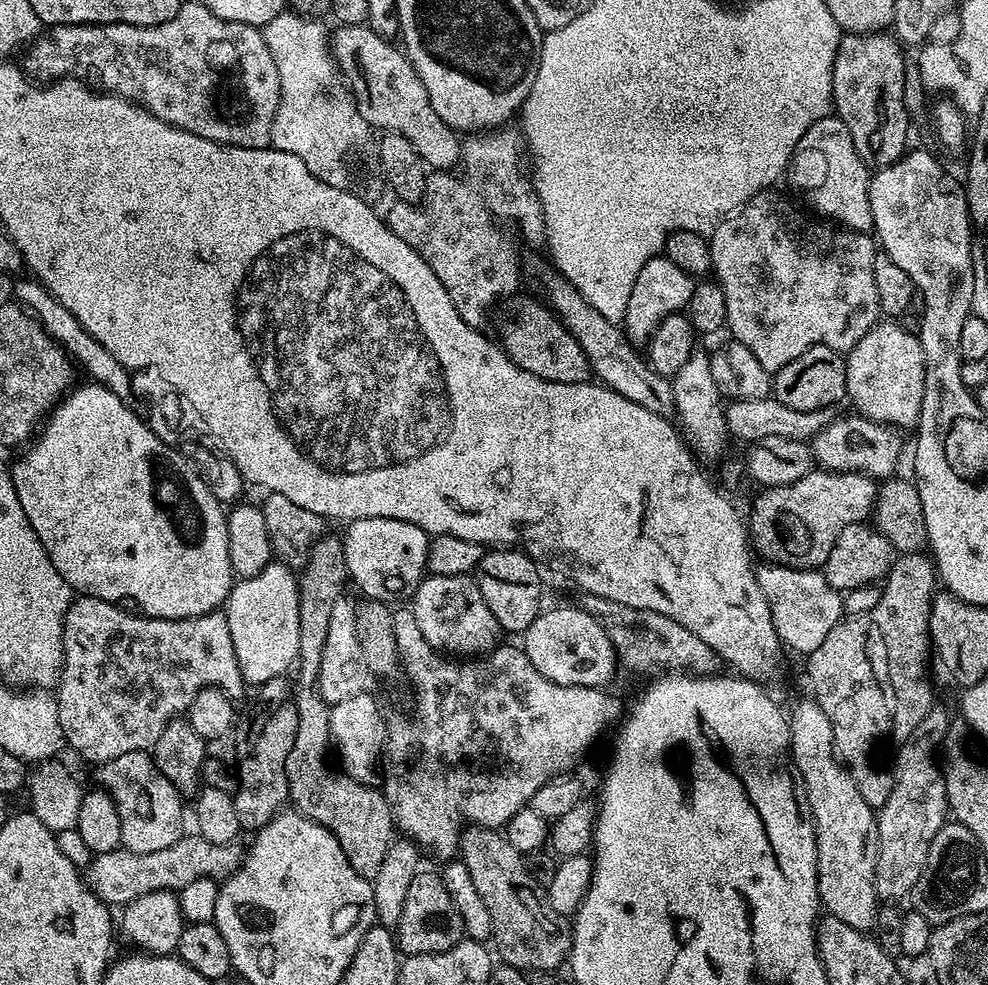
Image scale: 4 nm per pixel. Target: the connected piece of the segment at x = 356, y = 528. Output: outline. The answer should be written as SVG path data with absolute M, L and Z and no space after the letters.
M385 516L354 520L345 528L342 539L351 583L356 583L369 600L392 602L395 596L411 597L426 575L429 533L417 524Z

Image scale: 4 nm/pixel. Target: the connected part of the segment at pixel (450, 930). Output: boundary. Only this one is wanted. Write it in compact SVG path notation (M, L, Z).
M420 870L407 891L403 903L401 920L394 929L399 951L404 956L413 956L423 952L441 952L453 948L458 941L465 939L462 914L454 906L454 898L446 894L446 886L439 875Z

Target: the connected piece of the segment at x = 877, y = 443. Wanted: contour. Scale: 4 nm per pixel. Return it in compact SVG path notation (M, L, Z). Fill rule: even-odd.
M851 414L845 420L834 418L826 427L817 432L810 440L810 447L815 463L826 472L862 472L876 478L888 478L895 473L897 477L908 478L913 475L913 453L904 452L904 444L899 440L901 433L887 424L875 424L859 414Z

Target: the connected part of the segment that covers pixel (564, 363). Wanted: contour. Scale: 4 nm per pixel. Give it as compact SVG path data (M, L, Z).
M537 300L522 301L520 313L505 322L499 336L504 351L522 370L530 370L530 374L538 374L546 382L585 383L590 376L590 365L582 346L578 346L574 334L570 334L559 316Z

